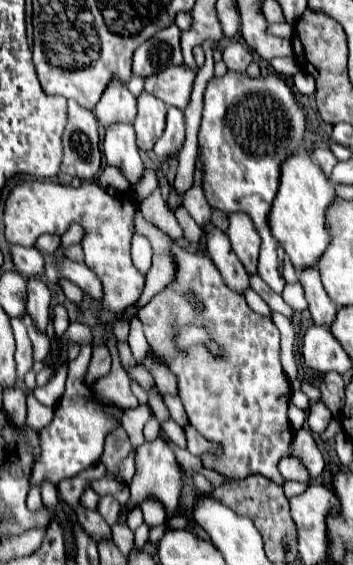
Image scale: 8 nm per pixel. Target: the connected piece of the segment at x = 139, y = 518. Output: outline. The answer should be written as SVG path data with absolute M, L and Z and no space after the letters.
M132 508L128 513L126 514L126 523L129 526L129 528L134 532L142 523L143 520L143 514L141 509L139 508Z

